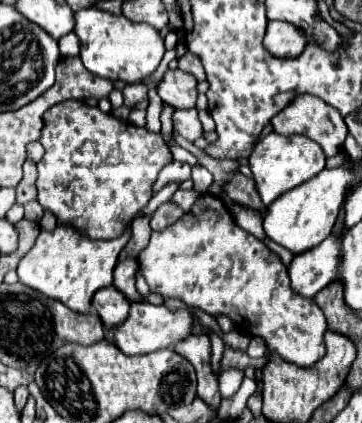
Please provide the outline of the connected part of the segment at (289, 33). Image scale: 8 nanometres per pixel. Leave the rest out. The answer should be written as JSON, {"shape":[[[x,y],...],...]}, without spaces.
{"shape":[[[268,22],[264,44],[270,54],[278,58],[296,58],[308,44],[304,30],[290,22]]]}

